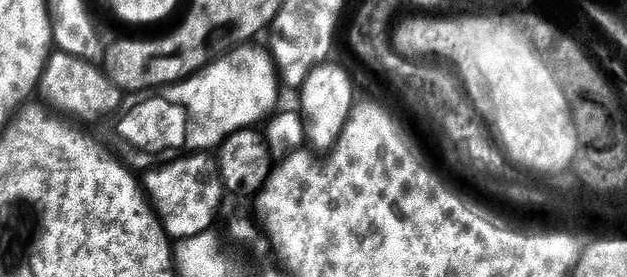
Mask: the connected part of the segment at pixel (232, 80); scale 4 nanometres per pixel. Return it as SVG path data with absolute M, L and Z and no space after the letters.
M244 43L231 51L230 55L208 63L181 83L159 90L160 99L180 105L186 111L189 123L185 148L191 152L215 150L232 133L257 126L277 110L282 81L272 53L267 48L256 46L256 43Z

